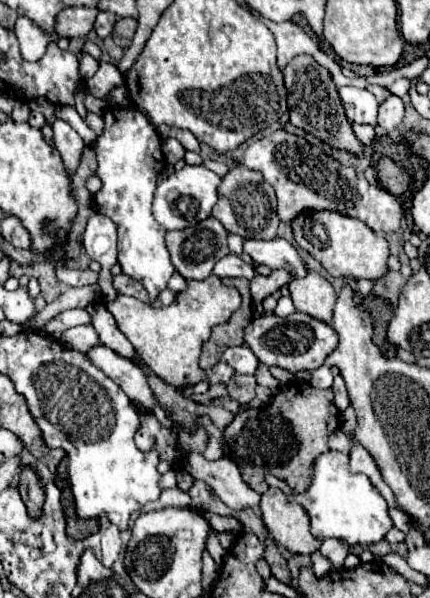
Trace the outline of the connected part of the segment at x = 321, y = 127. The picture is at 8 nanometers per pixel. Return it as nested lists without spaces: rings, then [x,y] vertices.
[[[300,54],[300,56],[292,58],[282,72],[284,72],[286,90],[288,90],[290,122],[298,128],[312,132],[318,138],[324,138],[326,142],[330,142],[330,146],[358,154],[362,150],[362,144],[358,142],[358,138],[354,136],[354,132],[350,128],[350,122],[346,120],[342,102],[338,98],[336,86],[332,82],[328,70],[324,70],[312,56]]]

